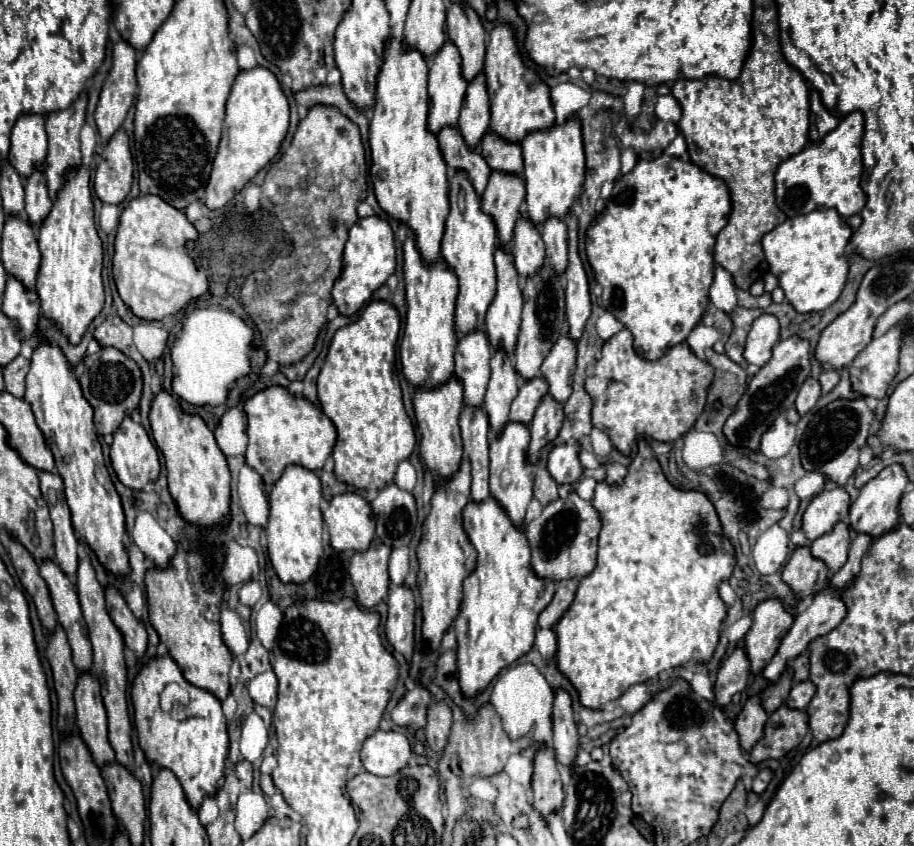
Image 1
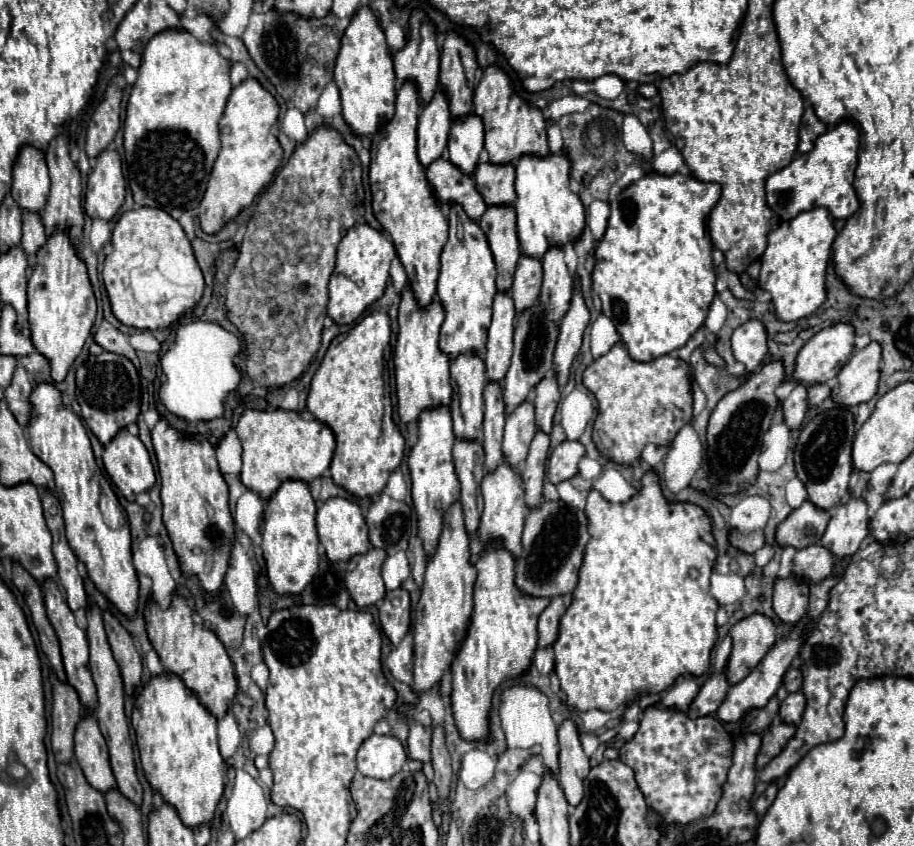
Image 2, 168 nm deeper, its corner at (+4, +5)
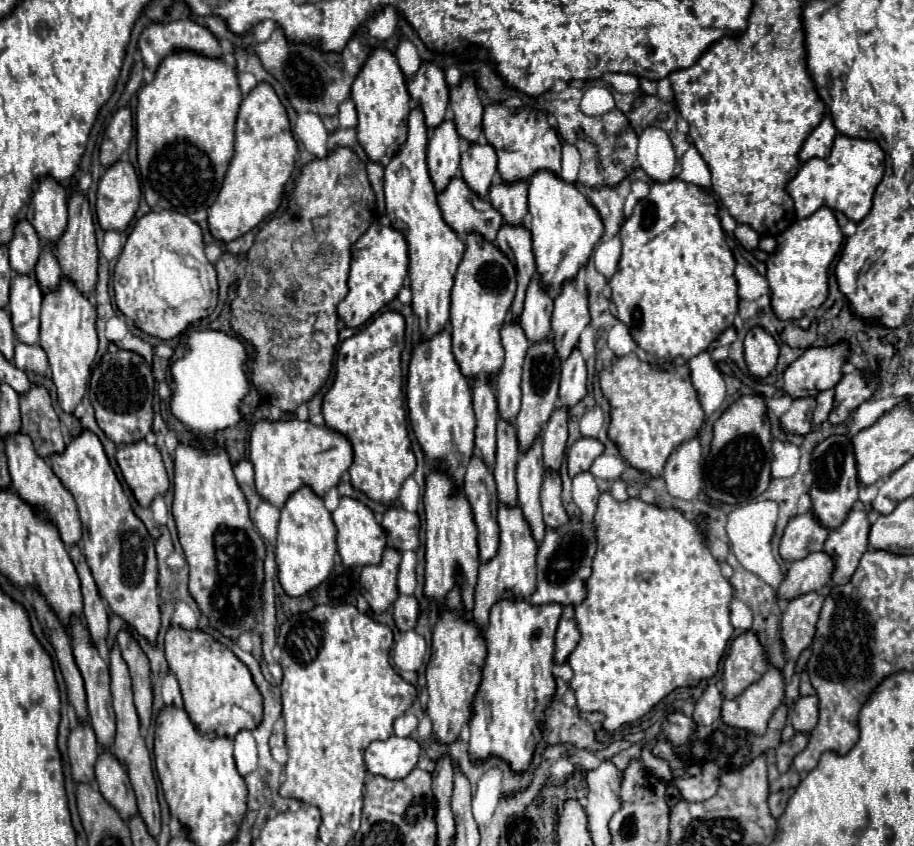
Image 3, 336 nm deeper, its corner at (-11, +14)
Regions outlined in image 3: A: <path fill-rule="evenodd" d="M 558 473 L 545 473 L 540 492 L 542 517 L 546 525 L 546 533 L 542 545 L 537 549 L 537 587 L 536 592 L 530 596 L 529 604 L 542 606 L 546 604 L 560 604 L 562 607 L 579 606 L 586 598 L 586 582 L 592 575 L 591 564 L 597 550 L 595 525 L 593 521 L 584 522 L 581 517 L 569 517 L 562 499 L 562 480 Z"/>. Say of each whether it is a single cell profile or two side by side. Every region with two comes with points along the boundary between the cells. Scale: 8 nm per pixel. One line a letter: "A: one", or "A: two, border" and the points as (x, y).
A: two, border (570, 517), (566, 523), (557, 529), (547, 528)

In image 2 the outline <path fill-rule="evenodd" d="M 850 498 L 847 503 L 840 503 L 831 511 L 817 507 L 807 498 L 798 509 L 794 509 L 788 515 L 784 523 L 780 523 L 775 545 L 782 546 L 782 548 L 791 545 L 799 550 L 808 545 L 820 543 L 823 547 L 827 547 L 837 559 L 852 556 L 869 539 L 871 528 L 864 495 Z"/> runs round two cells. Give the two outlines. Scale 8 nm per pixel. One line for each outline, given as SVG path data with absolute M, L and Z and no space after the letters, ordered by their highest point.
M864 495L850 498L831 510L831 520L820 541L837 559L852 556L870 537L870 517Z
M809 499L804 501L798 509L791 512L776 533L775 545L793 546L797 550L814 543L820 543L823 533L831 520L832 512L821 509Z

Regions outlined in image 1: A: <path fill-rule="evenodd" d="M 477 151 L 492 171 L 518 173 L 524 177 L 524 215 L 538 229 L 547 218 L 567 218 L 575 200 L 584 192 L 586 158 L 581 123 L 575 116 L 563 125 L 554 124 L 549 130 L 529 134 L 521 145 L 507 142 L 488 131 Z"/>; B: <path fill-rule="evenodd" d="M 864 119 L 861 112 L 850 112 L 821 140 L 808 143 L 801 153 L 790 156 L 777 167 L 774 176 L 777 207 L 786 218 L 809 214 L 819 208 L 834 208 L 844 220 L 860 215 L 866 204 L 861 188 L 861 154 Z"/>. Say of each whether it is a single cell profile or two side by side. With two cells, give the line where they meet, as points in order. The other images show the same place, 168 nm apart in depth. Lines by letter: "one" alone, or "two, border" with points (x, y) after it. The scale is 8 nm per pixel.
A: two, border (520, 145), (523, 165), (521, 174)
B: one

